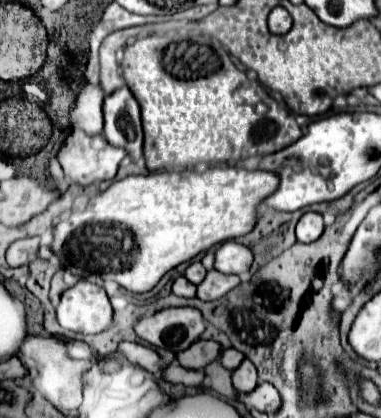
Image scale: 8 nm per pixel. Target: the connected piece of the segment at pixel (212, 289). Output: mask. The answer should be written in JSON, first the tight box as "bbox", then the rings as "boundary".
{"bbox":[197,270,239,300],"boundary":[[[209,270],[207,278],[197,286],[197,298],[199,300],[219,300],[229,290],[233,290],[239,284],[239,276],[227,276],[217,270]]]}

